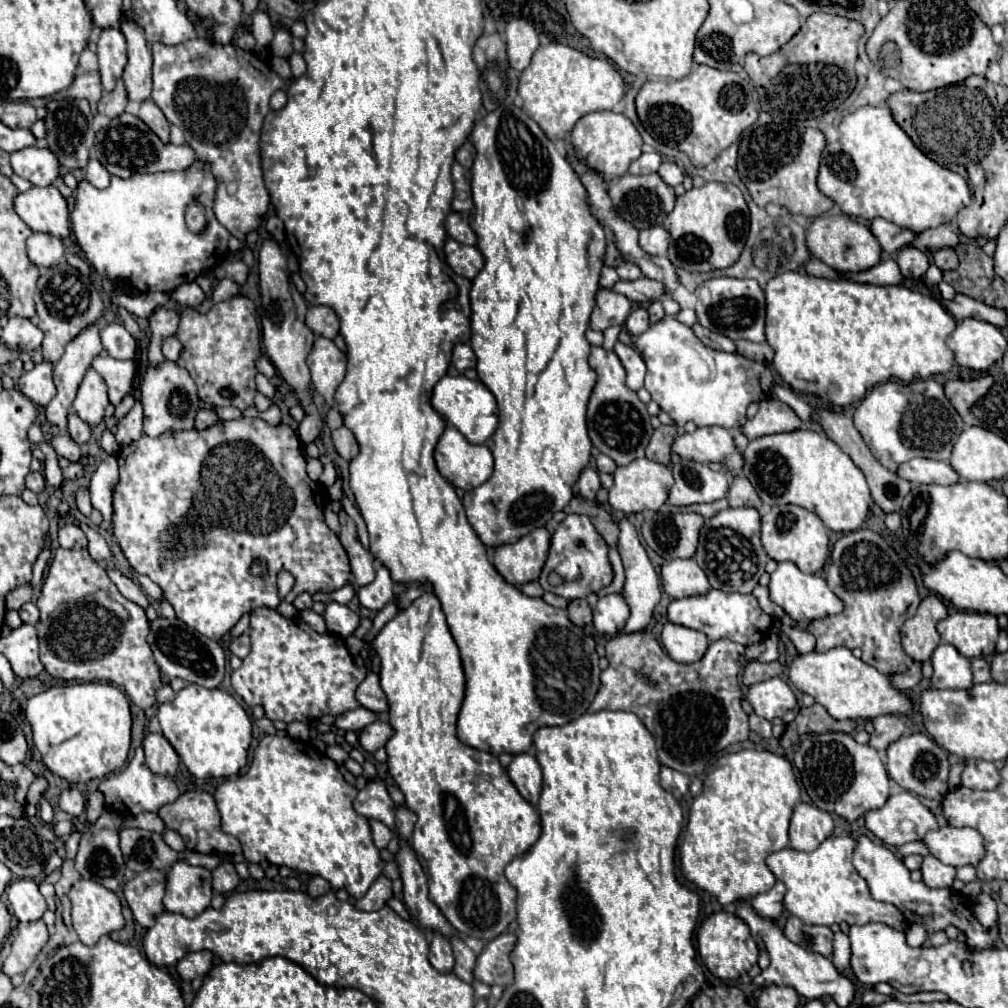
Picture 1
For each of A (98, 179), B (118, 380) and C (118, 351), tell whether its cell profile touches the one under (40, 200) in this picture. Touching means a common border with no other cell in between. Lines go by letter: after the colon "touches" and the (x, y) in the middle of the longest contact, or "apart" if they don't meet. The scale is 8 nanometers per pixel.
A: apart
B: apart
C: apart

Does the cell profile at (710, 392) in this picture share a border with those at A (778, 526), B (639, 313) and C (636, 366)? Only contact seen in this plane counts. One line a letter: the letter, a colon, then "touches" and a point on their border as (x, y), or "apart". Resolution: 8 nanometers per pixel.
A: apart
B: touches (641, 333)
C: touches (646, 370)

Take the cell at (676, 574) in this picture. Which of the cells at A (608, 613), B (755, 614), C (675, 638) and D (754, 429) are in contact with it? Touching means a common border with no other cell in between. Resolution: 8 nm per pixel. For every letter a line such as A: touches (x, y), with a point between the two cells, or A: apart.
A: apart
B: touches (690, 595)
C: apart
D: apart

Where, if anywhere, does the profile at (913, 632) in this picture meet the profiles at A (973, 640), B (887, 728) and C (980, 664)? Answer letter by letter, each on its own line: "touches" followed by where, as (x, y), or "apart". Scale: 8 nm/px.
A: touches (937, 624)
B: apart
C: apart

